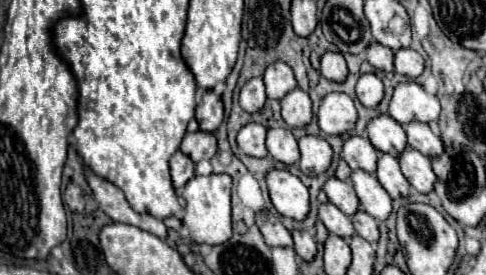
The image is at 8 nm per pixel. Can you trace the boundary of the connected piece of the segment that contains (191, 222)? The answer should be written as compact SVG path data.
M209 174L195 176L183 188L185 216L183 226L189 228L189 238L195 244L223 244L231 238L231 176L229 174Z

